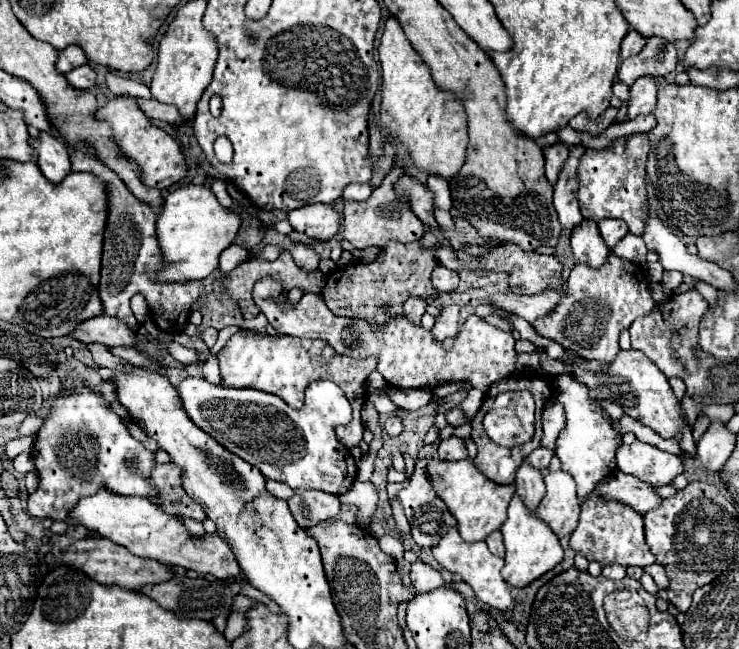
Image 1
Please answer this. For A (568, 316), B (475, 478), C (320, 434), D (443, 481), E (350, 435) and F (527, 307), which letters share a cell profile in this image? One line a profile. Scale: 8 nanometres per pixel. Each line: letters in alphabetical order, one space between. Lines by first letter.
A
B D
C
E
F

